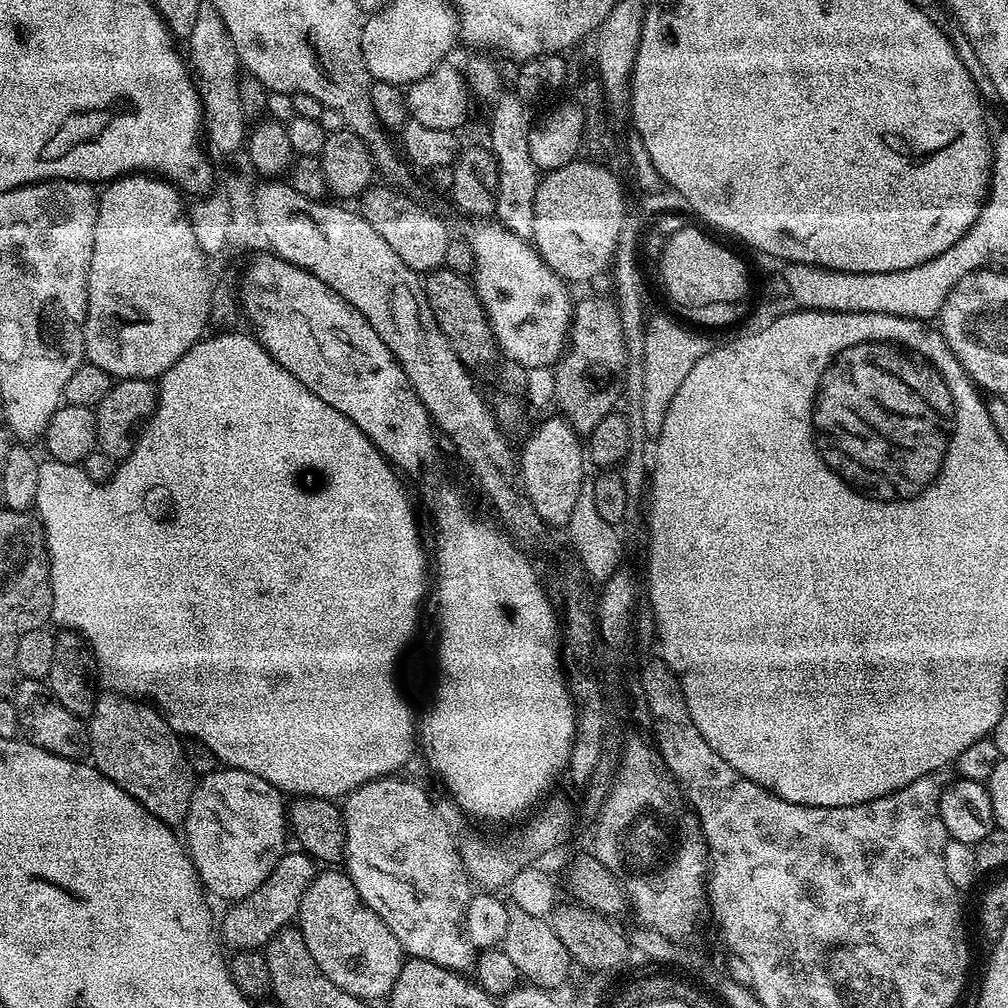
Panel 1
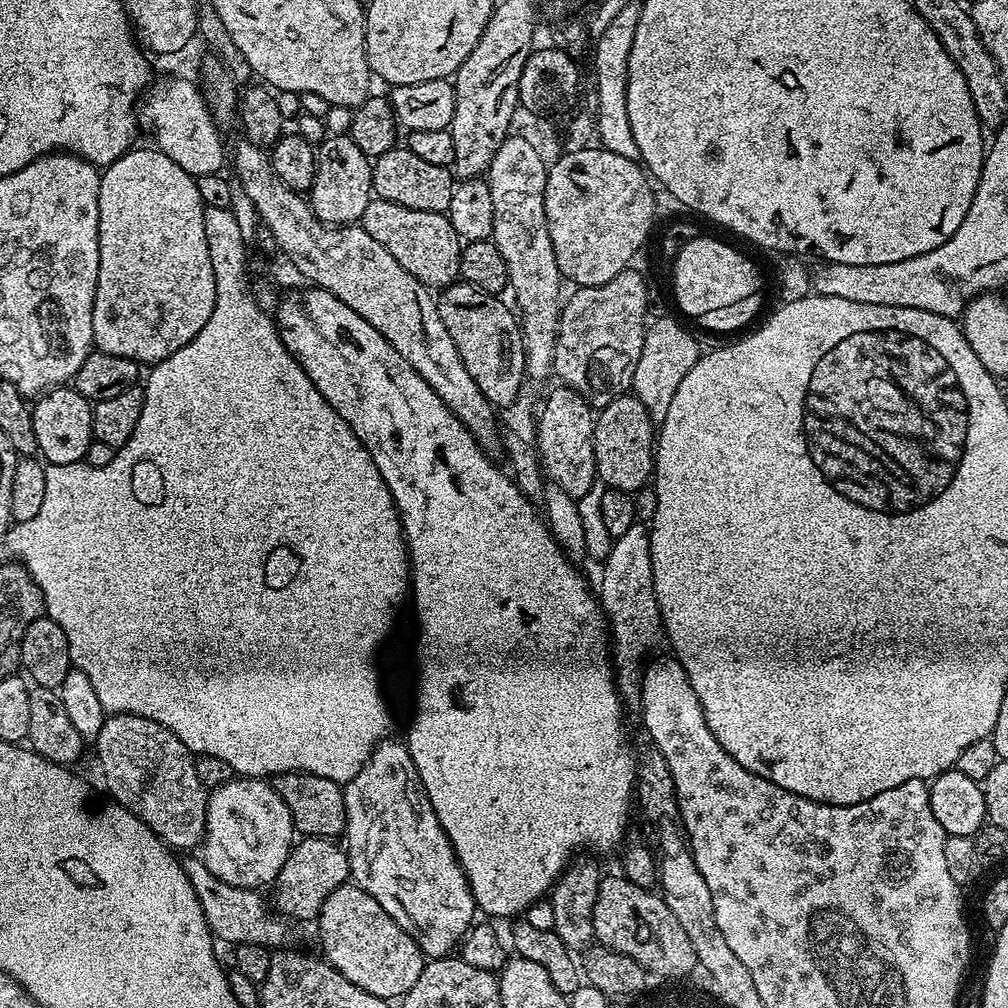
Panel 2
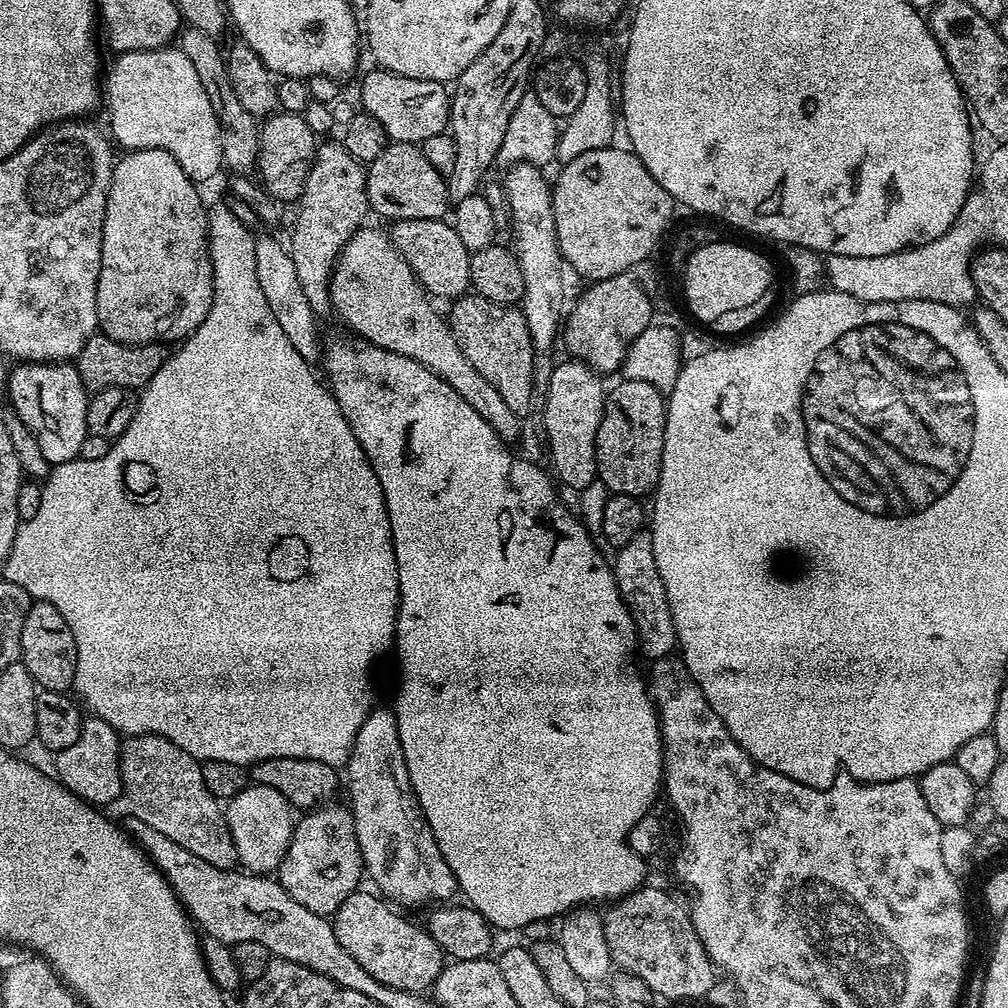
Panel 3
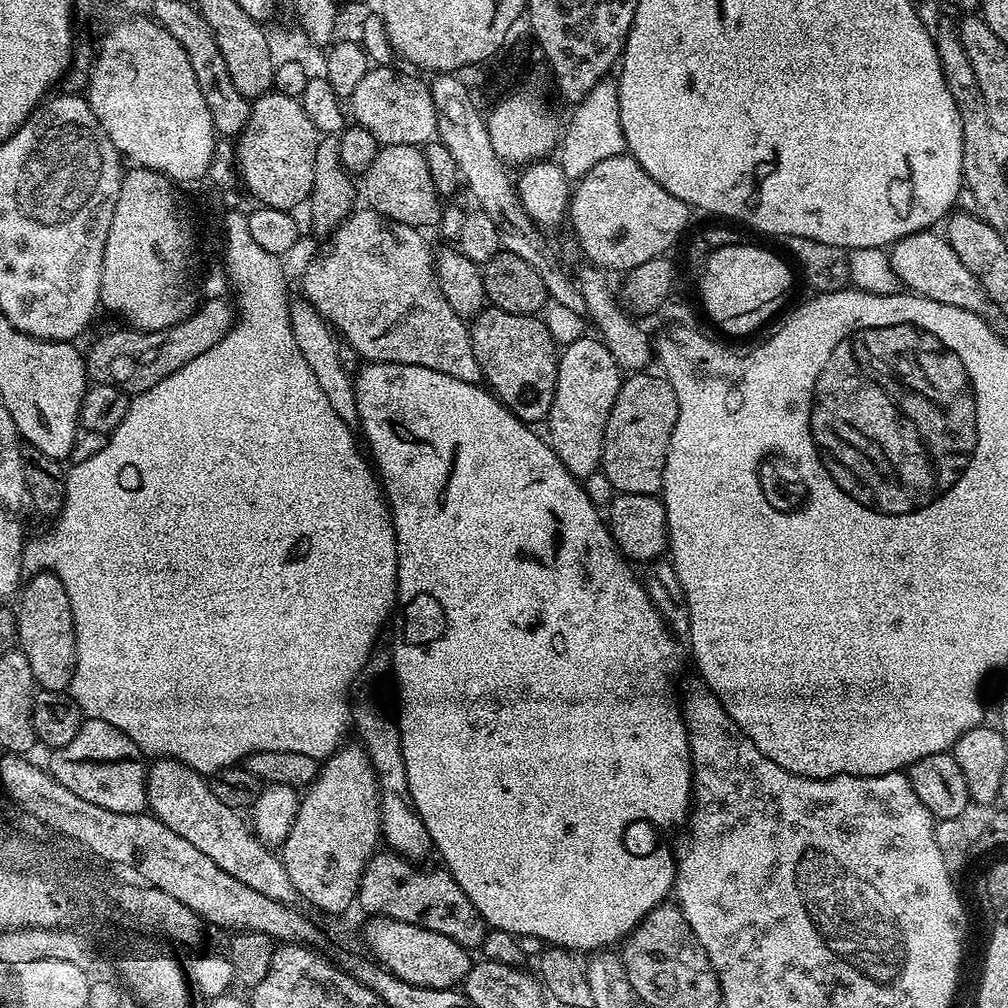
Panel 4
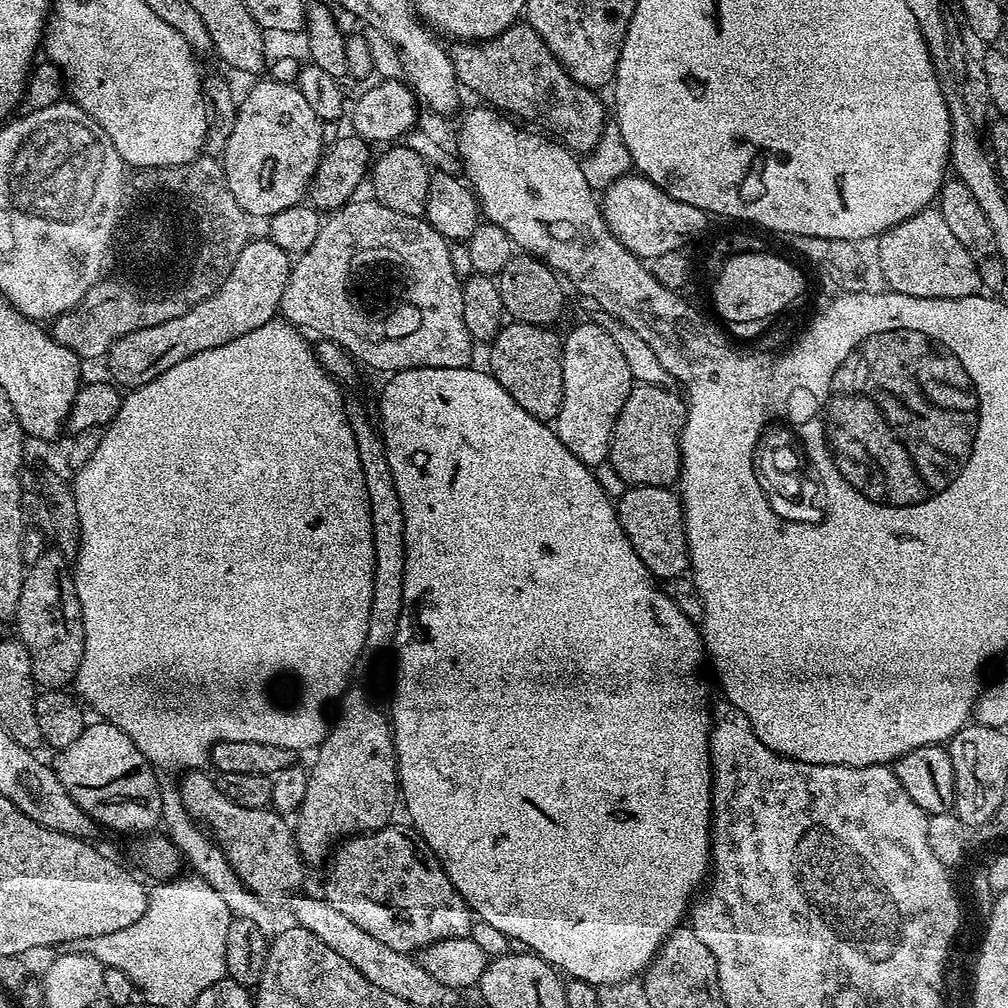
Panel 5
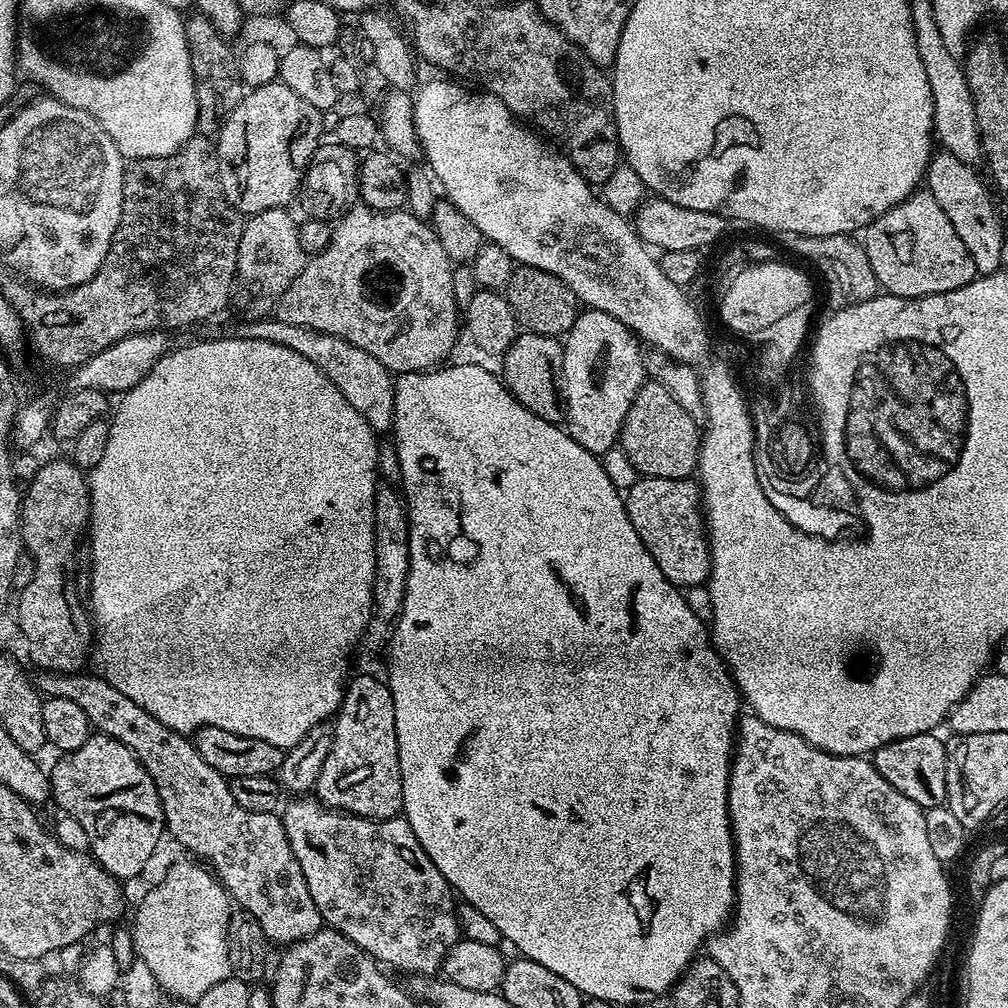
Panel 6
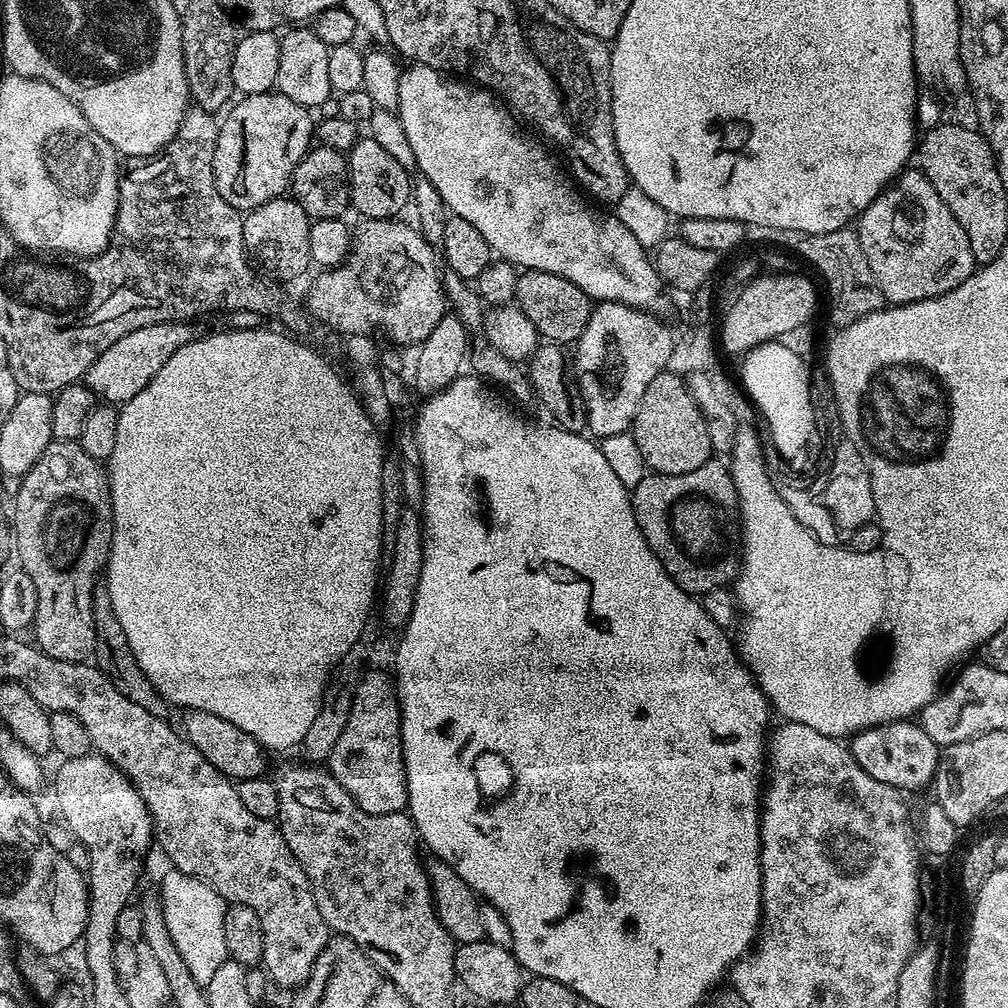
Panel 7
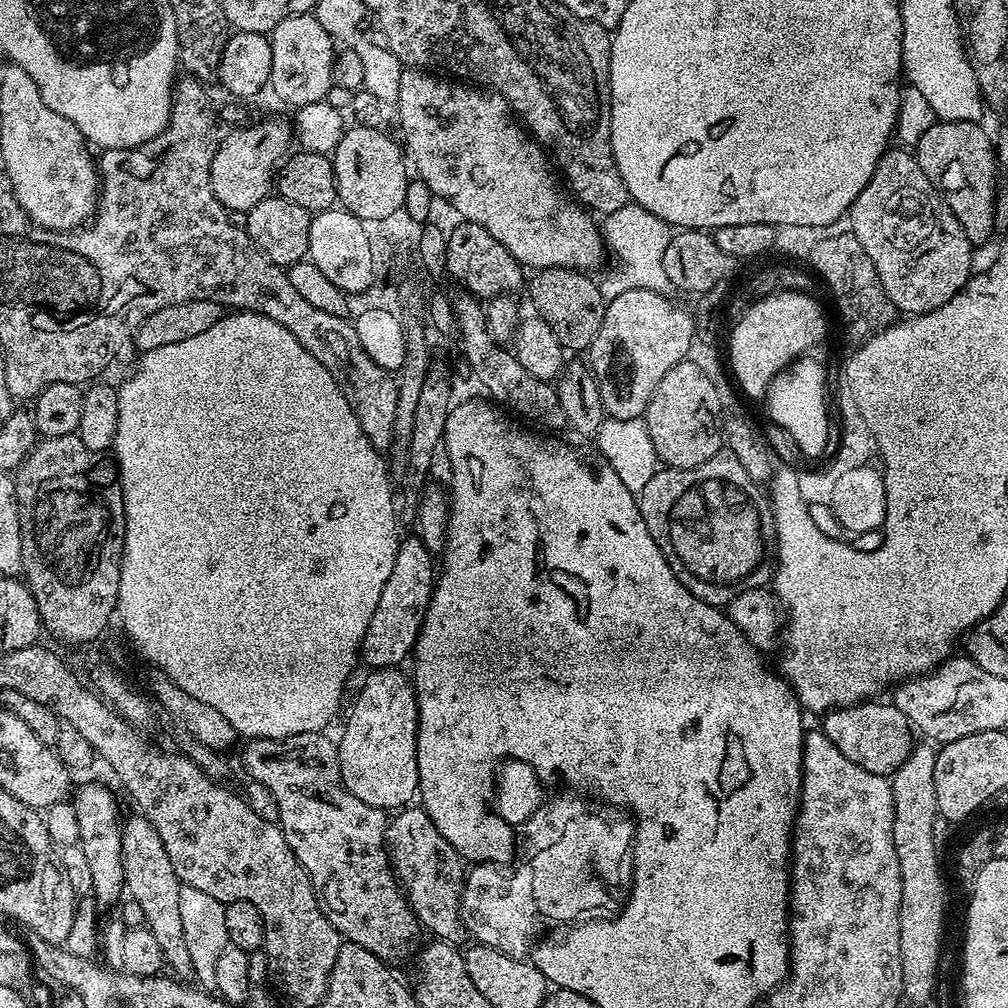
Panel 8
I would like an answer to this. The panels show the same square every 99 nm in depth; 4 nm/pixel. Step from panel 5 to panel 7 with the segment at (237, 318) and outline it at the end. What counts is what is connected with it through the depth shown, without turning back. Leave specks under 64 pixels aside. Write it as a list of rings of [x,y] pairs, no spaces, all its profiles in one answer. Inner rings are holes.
[[[287,195],[253,208],[244,216],[244,250],[248,259],[273,281],[298,279],[313,263],[310,252],[312,223],[306,210],[302,210],[302,206]]]

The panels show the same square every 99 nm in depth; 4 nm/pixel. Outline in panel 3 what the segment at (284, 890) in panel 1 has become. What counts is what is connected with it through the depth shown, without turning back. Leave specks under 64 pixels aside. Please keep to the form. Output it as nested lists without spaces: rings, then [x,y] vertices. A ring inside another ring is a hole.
[[[329,802],[305,811],[301,815],[304,817],[295,821],[292,841],[278,869],[280,885],[294,902],[306,906],[306,910],[314,910],[314,914],[329,918],[335,916],[338,906],[361,887],[360,876],[362,880],[365,875],[352,809],[336,803]]]

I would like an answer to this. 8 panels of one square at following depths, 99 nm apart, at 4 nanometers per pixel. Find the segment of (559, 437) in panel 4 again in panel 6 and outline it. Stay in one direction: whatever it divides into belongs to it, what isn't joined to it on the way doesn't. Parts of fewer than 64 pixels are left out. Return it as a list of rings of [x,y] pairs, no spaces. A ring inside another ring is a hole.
[[[588,308],[577,315],[574,326],[563,337],[562,343],[564,345],[564,357],[562,358],[562,366],[560,367],[560,387],[566,409],[566,431],[570,438],[574,438],[574,442],[578,442],[578,446],[582,446],[582,450],[590,450],[590,454],[601,457],[605,452],[617,447],[620,431],[622,430],[622,422],[626,418],[626,414],[630,410],[630,406],[634,402],[638,390],[646,382],[646,373],[644,370],[645,353],[643,351],[640,352],[640,348],[642,349],[641,341],[632,329],[627,328],[622,322],[618,322],[618,318],[614,318],[610,314],[606,314],[597,308]]]

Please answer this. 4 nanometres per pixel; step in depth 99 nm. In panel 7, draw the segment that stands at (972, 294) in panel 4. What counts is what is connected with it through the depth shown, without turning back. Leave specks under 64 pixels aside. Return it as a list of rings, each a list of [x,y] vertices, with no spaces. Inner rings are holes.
[[[905,170],[866,206],[854,231],[889,305],[922,302],[954,290],[977,267],[966,230],[919,170]]]

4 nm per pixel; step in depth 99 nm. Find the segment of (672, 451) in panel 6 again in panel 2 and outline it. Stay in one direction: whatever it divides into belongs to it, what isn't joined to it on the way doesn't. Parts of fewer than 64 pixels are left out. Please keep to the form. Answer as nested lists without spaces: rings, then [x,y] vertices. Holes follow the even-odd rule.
[[[621,394],[615,396],[605,408],[599,409],[594,419],[596,425],[592,431],[592,441],[597,477],[605,488],[636,494],[654,476],[654,449],[658,432],[650,414],[646,414],[646,406],[642,406],[634,395]]]

